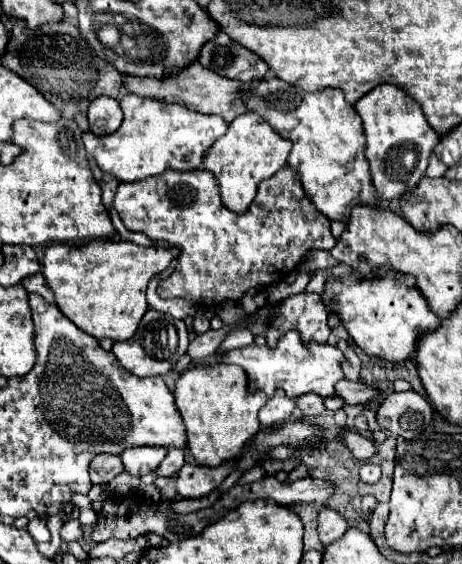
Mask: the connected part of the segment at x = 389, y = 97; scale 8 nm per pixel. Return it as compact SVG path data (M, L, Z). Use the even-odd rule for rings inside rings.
M381 84L379 88L367 92L367 96L355 102L355 110L363 120L367 138L365 158L371 166L369 170L375 192L379 200L391 202L399 198L407 188L413 188L425 174L429 156L439 142L439 134L429 126L421 106L411 96L407 96L407 92L391 84Z

